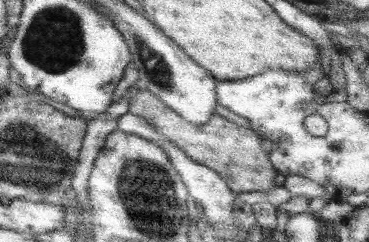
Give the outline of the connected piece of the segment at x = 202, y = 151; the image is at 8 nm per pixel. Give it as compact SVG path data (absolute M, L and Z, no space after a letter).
M130 86L127 92L130 93L127 112L143 118L196 164L216 171L235 195L267 191L276 186L273 179L278 173L268 159L262 139L251 128L235 125L215 113L203 125L191 125L144 88Z

